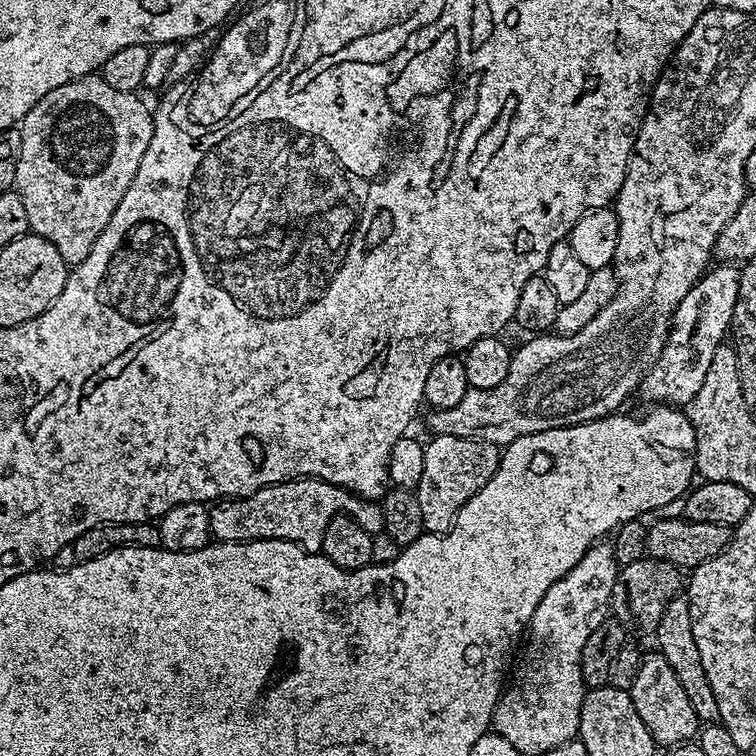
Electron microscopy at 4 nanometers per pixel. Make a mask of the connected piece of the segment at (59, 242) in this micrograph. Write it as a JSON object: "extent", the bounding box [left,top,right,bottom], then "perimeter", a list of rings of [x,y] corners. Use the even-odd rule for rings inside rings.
{"extent":[14,74,152,266],"perimeter":[[[96,74],[83,76],[58,90],[50,90],[24,116],[20,129],[20,157],[16,171],[14,191],[26,205],[26,218],[29,229],[35,235],[46,238],[62,254],[68,265],[75,266],[83,262],[86,254],[94,250],[98,234],[106,230],[106,222],[114,218],[118,202],[130,190],[138,166],[142,166],[142,154],[152,141],[152,122],[150,108],[140,101],[135,92],[114,90]]]}

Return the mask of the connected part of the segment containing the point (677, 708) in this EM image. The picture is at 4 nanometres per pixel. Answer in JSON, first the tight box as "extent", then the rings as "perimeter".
{"extent":[630,650,702,749],"perimeter":[[[658,650],[641,659],[638,678],[634,678],[630,691],[634,710],[638,710],[638,718],[642,718],[646,730],[650,730],[655,744],[670,749],[697,739],[702,722],[694,714],[694,706],[690,706],[690,698],[686,698],[686,690],[682,690],[682,682],[678,682],[670,662],[666,662]]]}

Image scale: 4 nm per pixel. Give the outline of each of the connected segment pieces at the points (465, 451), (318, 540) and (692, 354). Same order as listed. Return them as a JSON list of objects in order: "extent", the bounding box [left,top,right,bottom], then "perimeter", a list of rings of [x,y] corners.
[{"extent":[414,435,501,534],"perimeter":[[[433,435],[431,439],[424,444],[426,458],[422,461],[422,482],[418,482],[414,491],[422,510],[424,532],[439,534],[450,531],[460,507],[494,478],[500,465],[501,449],[490,442],[457,436]]]},{"extent":[209,478,385,553],"perimeter":[[[301,478],[271,484],[249,496],[217,500],[209,511],[211,535],[222,540],[289,540],[307,552],[319,553],[326,526],[338,514],[347,514],[372,536],[385,531],[383,506],[375,500],[364,500],[345,488],[325,480]]]},{"extent":[638,262,740,406],"perimeter":[[[724,262],[715,268],[709,267],[700,281],[678,302],[678,310],[672,315],[672,325],[668,331],[668,340],[662,346],[662,354],[652,364],[652,368],[644,375],[638,389],[639,395],[652,400],[656,406],[688,406],[702,381],[706,379],[706,370],[710,370],[710,362],[714,358],[714,350],[725,343],[732,327],[734,306],[738,302],[738,286],[740,285],[740,268]]]}]

